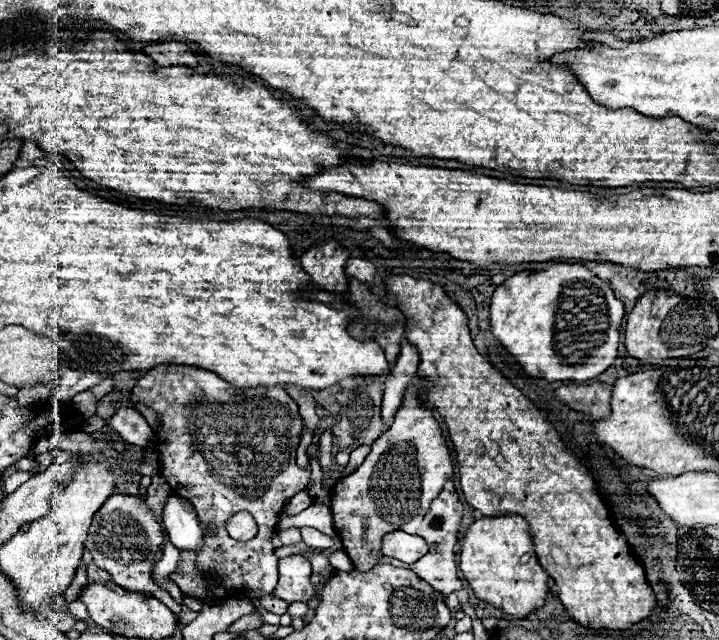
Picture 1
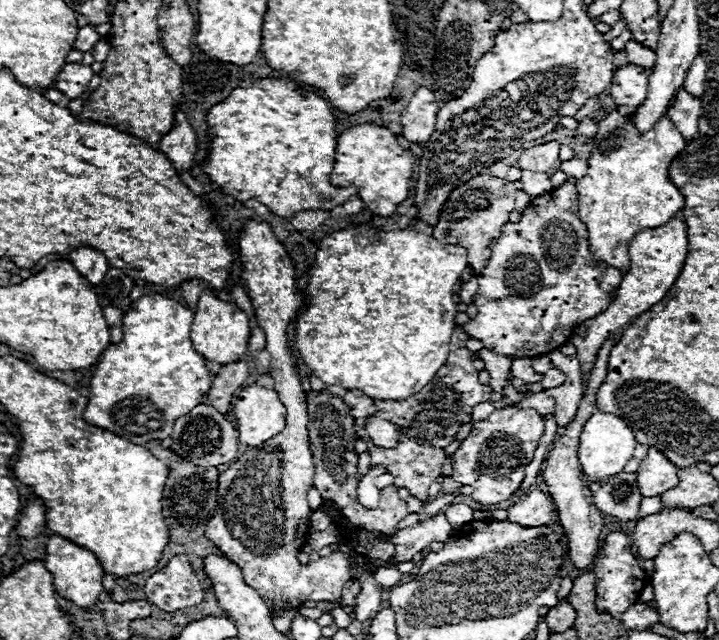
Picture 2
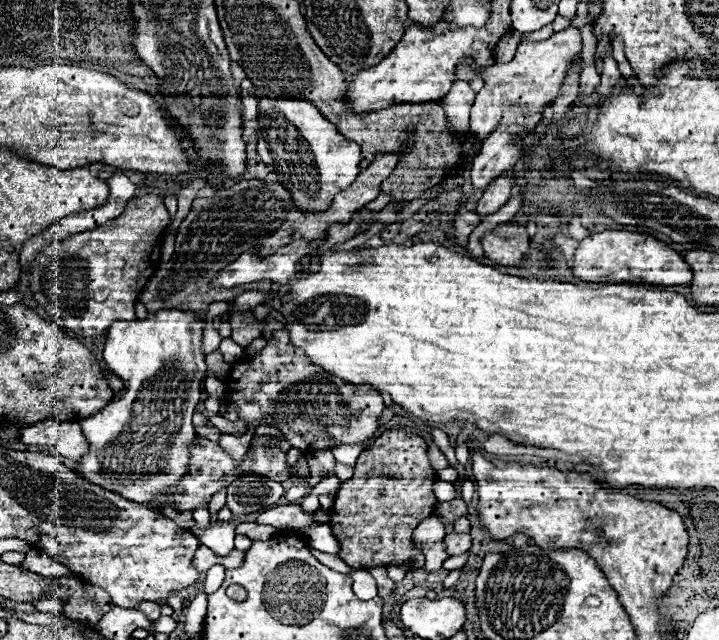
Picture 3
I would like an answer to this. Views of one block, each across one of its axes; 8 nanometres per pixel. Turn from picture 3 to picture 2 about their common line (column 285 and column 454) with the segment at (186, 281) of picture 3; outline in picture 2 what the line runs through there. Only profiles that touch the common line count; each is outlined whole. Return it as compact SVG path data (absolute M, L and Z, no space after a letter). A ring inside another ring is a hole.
M490 174L474 176L468 182L454 188L454 192L450 192L446 204L442 206L438 224L432 228L432 236L442 244L458 244L466 248L472 276L478 276L486 266L486 260L490 258L488 244L492 240L498 240L498 236L502 234L502 226L508 222L508 216L514 210L514 200L516 200L514 196L516 196L514 182Z

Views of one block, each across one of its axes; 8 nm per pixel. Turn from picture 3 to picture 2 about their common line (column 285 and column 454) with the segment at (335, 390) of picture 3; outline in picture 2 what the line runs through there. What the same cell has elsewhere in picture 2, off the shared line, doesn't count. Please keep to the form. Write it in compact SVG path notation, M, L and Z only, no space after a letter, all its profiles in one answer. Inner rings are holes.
M458 342L450 346L450 356L446 364L436 372L434 380L422 388L422 392L398 402L398 400L378 400L370 398L364 392L348 390L344 396L346 406L350 408L356 420L356 434L366 440L368 454L372 456L372 464L384 464L388 472L394 476L394 486L406 486L412 496L420 498L422 502L428 500L428 486L442 474L440 468L444 464L444 448L454 440L458 428L472 418L472 408L480 402L490 400L492 388L490 384L480 384L478 372L472 366L476 352L466 350ZM368 416L386 418L392 424L398 424L402 430L402 438L394 448L382 450L366 434L366 420Z

